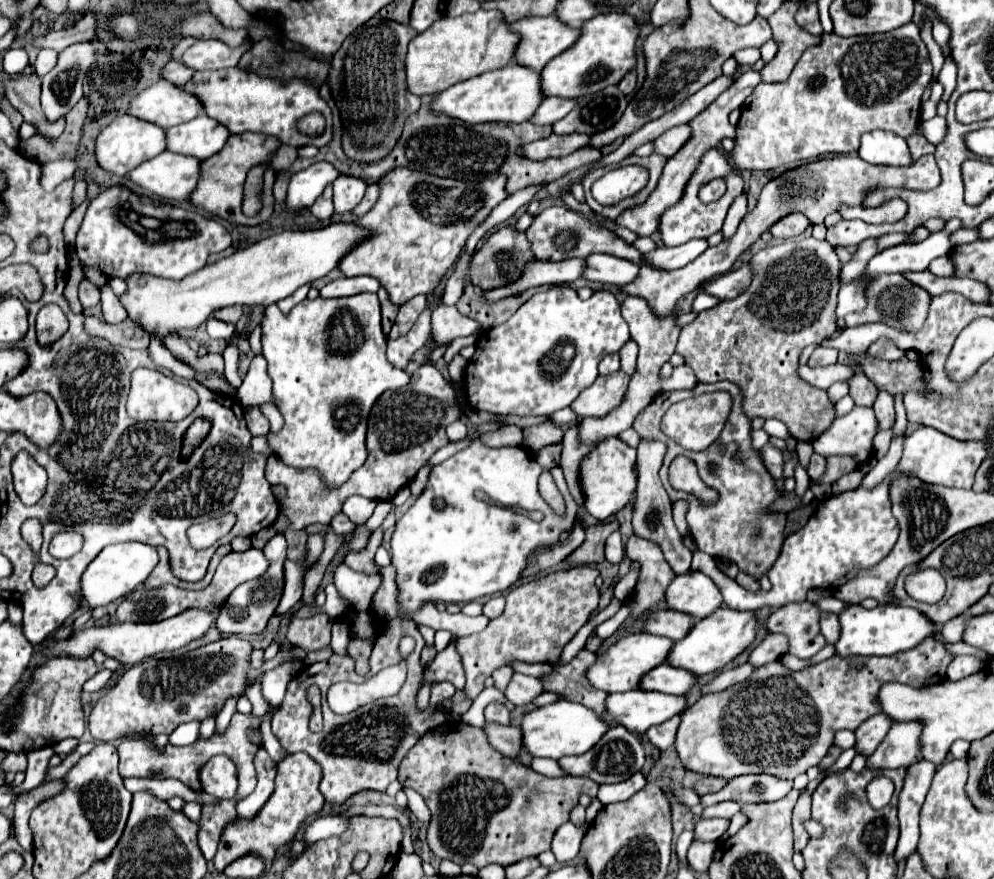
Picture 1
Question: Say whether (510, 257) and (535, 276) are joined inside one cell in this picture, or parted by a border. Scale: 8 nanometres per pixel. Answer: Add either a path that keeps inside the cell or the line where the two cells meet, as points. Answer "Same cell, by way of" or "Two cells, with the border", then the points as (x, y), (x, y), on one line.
Two cells, with the border (486, 291), (509, 287), (510, 284), (516, 283), (522, 278), (524, 272), (527, 271), (527, 267), (533, 261), (537, 261)

